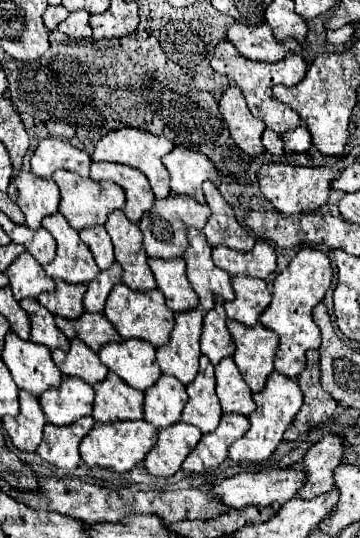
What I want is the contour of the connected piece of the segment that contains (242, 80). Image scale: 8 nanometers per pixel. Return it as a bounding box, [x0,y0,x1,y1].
[212,40,306,134]

